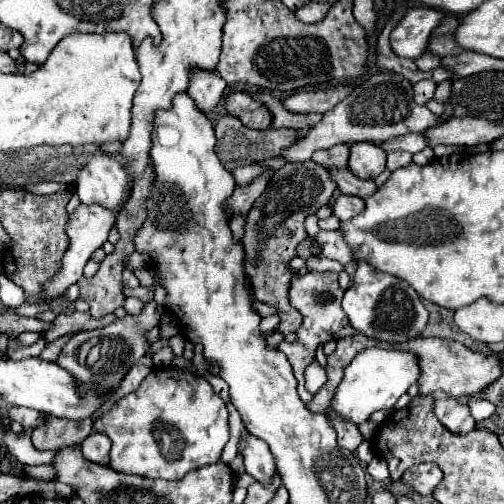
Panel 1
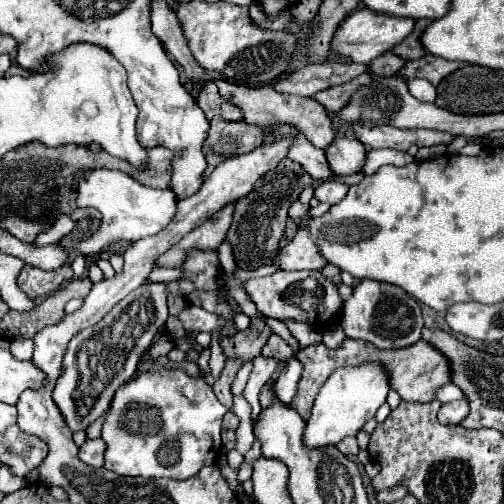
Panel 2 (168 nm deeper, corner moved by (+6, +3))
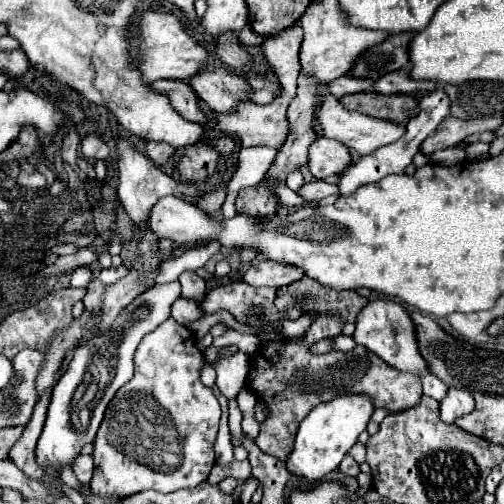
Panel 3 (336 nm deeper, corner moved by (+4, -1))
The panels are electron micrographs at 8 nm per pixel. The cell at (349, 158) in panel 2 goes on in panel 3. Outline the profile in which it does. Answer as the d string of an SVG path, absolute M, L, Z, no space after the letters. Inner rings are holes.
M320 135L308 147L308 169L316 179L338 175L350 163L352 163L350 151L334 139Z

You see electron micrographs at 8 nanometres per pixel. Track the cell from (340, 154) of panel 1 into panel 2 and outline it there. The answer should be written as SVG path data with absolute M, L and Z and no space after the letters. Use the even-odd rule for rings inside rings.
M216 79L216 85L222 93L224 99L228 99L230 103L238 105L244 111L244 121L252 123L252 125L260 125L260 127L270 127L270 125L292 125L296 127L300 133L304 133L308 137L308 141L314 147L320 149L328 149L328 145L332 145L332 141L336 139L336 133L332 129L332 121L326 115L324 107L320 103L316 103L310 97L298 97L298 95L288 95L288 93L278 93L272 85L264 85L264 87L242 87L236 83L226 83L224 79Z

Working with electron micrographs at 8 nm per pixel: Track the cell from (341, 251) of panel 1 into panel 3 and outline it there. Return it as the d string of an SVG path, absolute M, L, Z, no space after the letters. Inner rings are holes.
M254 261L244 273L242 281L252 287L284 287L298 281L302 273L290 269L290 265L274 265L274 261Z

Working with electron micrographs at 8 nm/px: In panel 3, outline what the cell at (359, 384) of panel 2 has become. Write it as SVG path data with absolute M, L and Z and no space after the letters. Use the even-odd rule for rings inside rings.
M342 395L328 403L316 405L298 425L294 447L286 459L288 473L306 483L320 483L328 473L338 469L348 449L358 441L358 435L366 429L372 413L374 405L366 395Z

